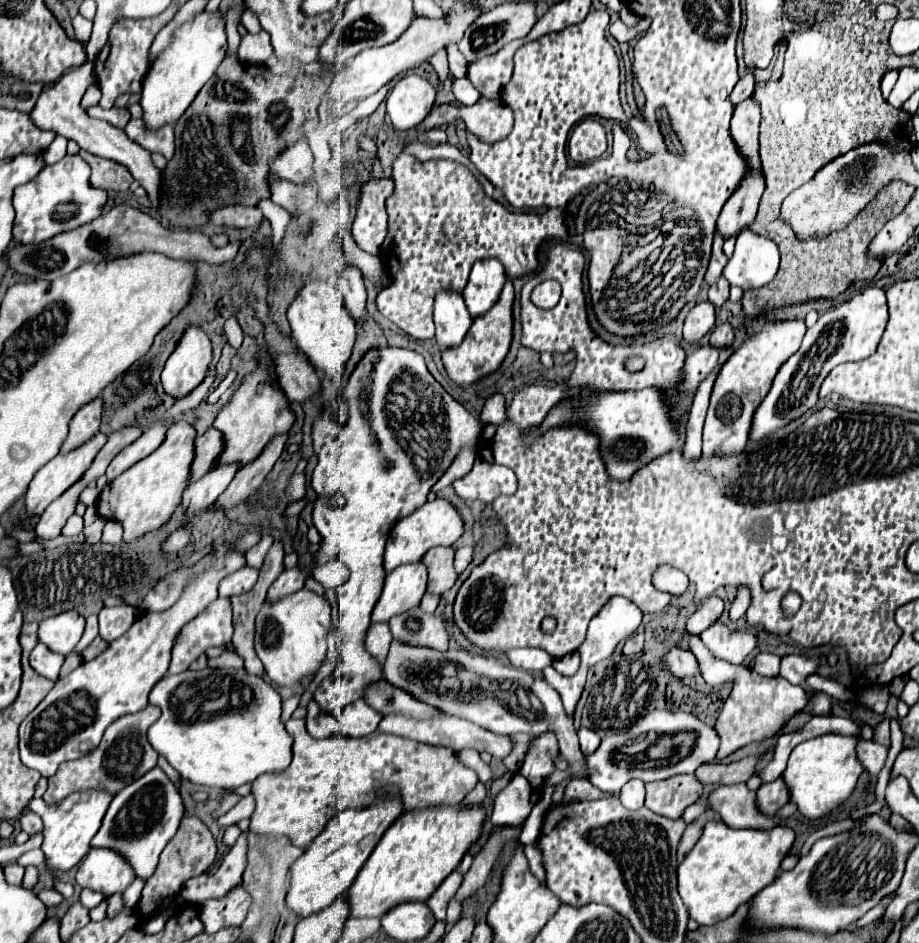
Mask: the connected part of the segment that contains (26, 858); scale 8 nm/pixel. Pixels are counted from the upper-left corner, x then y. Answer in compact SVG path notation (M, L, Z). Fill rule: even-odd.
M34 849L21 855L16 862L24 867L28 865L42 867L45 862L45 856L41 849Z

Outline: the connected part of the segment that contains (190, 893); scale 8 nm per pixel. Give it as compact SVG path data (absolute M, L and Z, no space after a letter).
M246 833L234 843L230 853L222 859L220 867L212 875L198 875L188 879L182 889L180 897L190 903L206 903L210 899L222 899L228 891L242 883L242 871L246 867Z

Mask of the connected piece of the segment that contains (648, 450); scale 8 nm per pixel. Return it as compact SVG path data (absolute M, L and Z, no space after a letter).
M642 389L642 391L626 391L626 393L602 393L602 395L592 395L584 399L584 393L580 393L578 397L570 397L566 401L562 401L556 409L550 411L550 415L546 417L546 421L538 427L528 431L524 437L528 441L532 441L534 437L540 437L548 427L554 425L562 425L562 423L572 423L572 421L580 421L586 423L600 439L600 453L606 461L606 469L610 473L612 479L628 479L634 471L638 471L638 467L650 463L654 457L660 457L662 453L668 453L672 447L682 449L684 447L684 427L676 427L670 417L668 417L668 409L666 403L662 401L662 393L658 393L658 389Z

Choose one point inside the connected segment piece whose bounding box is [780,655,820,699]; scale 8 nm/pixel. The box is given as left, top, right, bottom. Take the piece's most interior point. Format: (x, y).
(795, 669)

